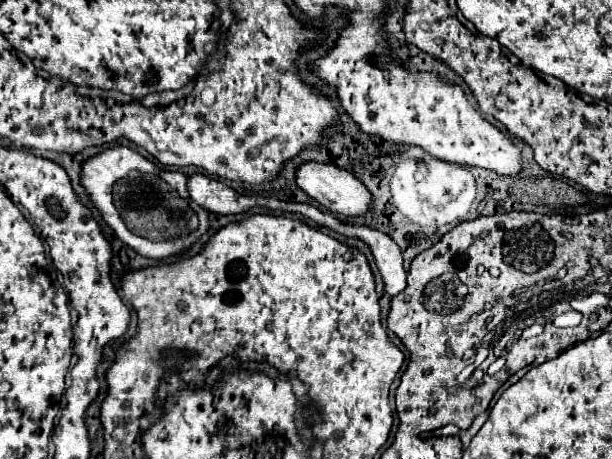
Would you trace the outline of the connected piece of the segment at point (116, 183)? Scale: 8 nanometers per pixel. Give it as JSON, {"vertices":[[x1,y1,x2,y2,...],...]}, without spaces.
{"vertices":[[112,146,84,160,80,184,114,234,146,258,160,260,178,254,210,226,208,212,190,200,182,172,162,170,128,146]]}

